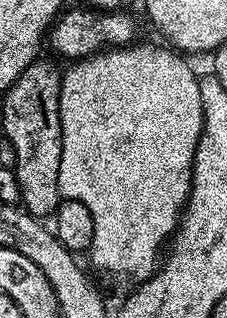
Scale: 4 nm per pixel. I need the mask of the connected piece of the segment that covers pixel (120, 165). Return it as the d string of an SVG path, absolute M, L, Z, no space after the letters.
M132 47L101 51L73 63L69 67L72 69L63 73L60 81L62 162L58 186L63 199L86 202L93 216L97 237L90 260L104 272L143 282L157 271L160 247L181 223L192 185L192 163L196 161L196 147L204 128L204 111L200 80L183 55L167 47Z

